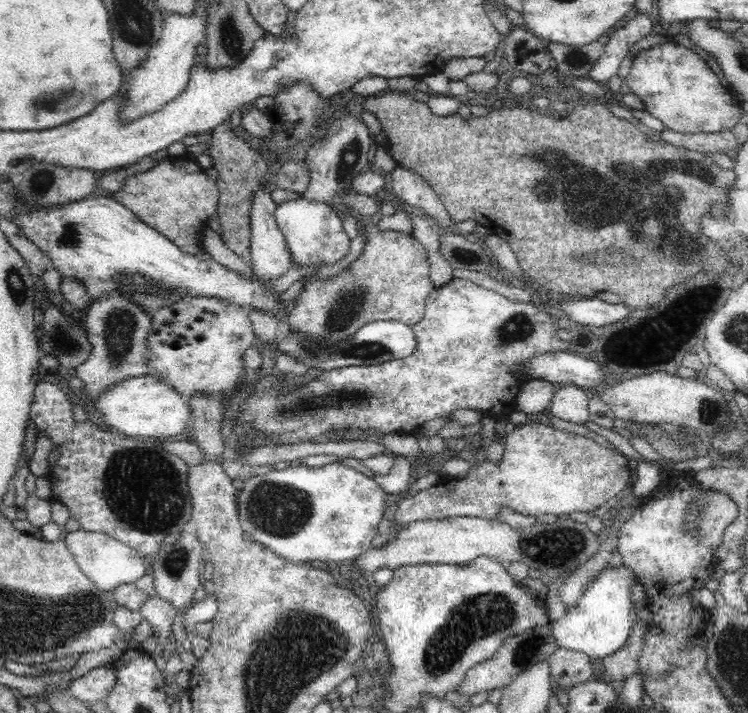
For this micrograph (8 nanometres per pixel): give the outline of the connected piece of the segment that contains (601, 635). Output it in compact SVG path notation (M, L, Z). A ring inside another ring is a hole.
M626 567L602 568L596 572L580 594L578 602L567 608L567 617L550 623L550 637L556 649L575 650L601 660L614 654L626 642L632 628L632 588L639 584L635 572Z

